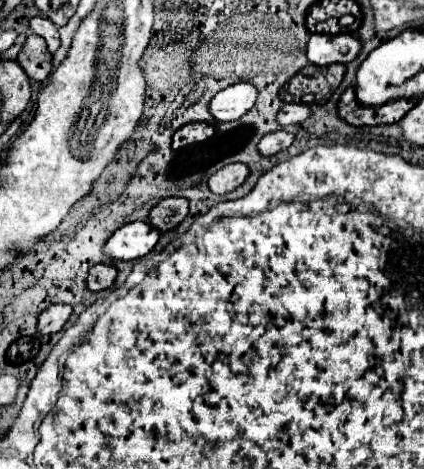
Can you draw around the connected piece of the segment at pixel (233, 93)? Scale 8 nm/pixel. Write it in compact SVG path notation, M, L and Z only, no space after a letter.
M237 82L217 92L209 102L209 114L215 122L239 120L255 104L257 90L249 82Z

